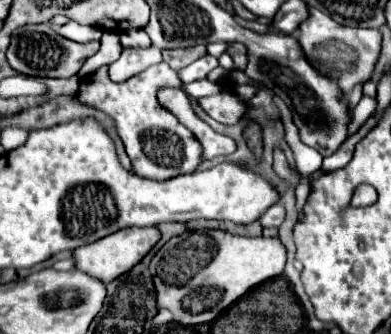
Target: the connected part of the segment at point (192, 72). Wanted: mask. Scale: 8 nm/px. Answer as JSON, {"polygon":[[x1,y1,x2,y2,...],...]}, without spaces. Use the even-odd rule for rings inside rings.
{"polygon":[[205,54,205,56,201,56,199,60,195,60,193,64,189,64,189,66,185,66,185,68,181,68,181,70,177,72,177,76,181,78,181,82,183,82,183,84,187,84,187,82,193,82,193,80,207,78,207,74,209,74,213,68,217,68,217,66,219,66,217,58,213,58,213,56]]}

